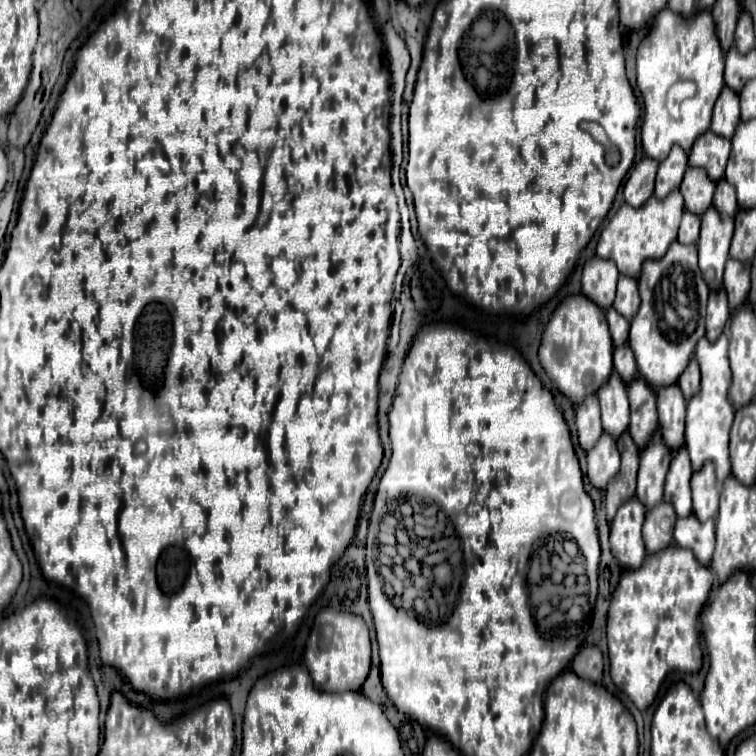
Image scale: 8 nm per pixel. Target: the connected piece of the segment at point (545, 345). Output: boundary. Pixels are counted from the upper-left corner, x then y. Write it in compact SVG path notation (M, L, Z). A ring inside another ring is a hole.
M583 294L565 298L543 332L539 362L559 392L573 404L579 404L587 396L595 394L613 372L613 342L605 312Z

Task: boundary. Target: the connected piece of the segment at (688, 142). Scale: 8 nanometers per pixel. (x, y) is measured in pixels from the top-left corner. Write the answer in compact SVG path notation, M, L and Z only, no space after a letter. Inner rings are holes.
M669 8L661 10L655 18L653 30L645 36L637 50L637 88L643 98L641 116L641 142L645 152L661 162L669 154L673 144L679 144L685 152L691 150L697 136L705 134L711 124L711 114L719 92L723 90L723 52L717 44L715 24L711 12L699 12L693 20L681 20L673 16ZM679 80L691 80L697 86L695 104L681 104L679 114L671 114L667 108L669 88Z

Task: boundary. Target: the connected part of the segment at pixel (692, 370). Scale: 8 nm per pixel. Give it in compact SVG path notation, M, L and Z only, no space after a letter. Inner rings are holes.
M695 358L689 362L685 372L679 376L677 386L681 388L681 392L683 392L683 396L687 400L693 398L699 392L699 388L701 388L701 374L699 374L699 364L697 364Z

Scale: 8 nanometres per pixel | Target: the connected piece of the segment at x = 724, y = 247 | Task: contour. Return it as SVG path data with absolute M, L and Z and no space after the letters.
M709 208L701 216L701 240L697 244L697 250L699 250L699 268L711 292L723 288L723 268L729 258L731 238L733 238L733 220L721 218L721 214L715 208Z

